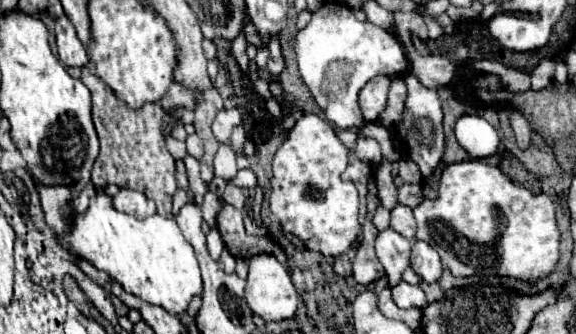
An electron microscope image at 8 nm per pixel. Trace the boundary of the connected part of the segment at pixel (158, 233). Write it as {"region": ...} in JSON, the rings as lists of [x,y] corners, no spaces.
{"region":[[[37,185],[37,191],[45,221],[57,239],[63,239],[63,245],[67,245],[71,253],[91,261],[99,271],[105,271],[127,293],[161,305],[173,315],[187,313],[191,299],[201,295],[203,283],[193,247],[183,239],[173,217],[151,215],[147,219],[135,219],[115,211],[111,197],[99,193],[95,185],[87,185],[79,197],[71,195],[71,187]]]}

